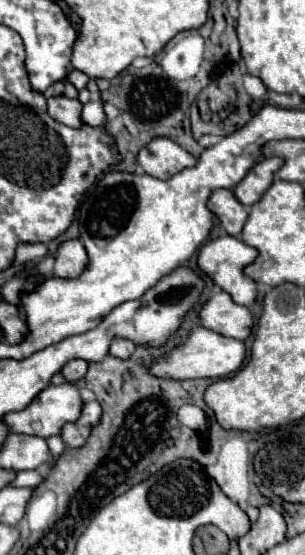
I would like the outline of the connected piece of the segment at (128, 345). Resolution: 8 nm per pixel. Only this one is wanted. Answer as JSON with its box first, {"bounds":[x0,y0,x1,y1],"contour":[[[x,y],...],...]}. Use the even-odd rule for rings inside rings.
{"bounds":[111,338,135,360],"contour":[[[117,338],[113,344],[111,344],[111,354],[115,356],[115,358],[121,358],[121,360],[127,360],[131,354],[133,354],[133,350],[135,350],[135,344],[133,342],[127,342],[127,340],[123,340],[123,338]]]}

